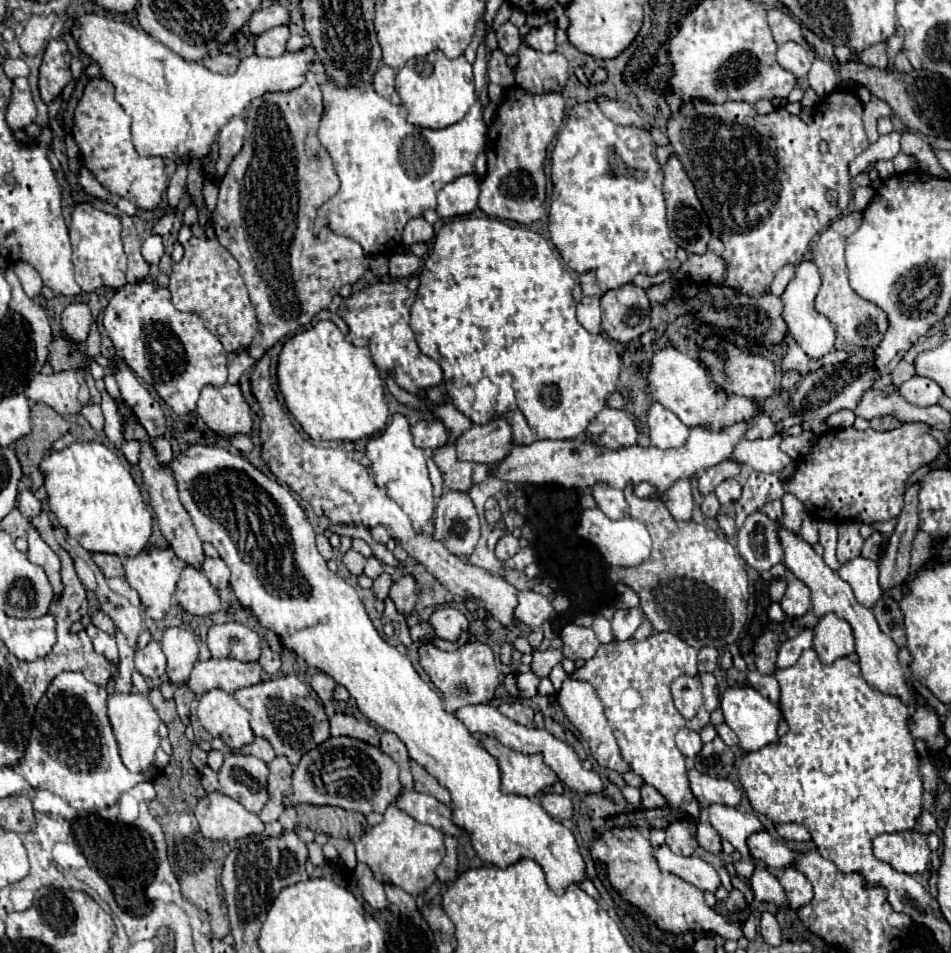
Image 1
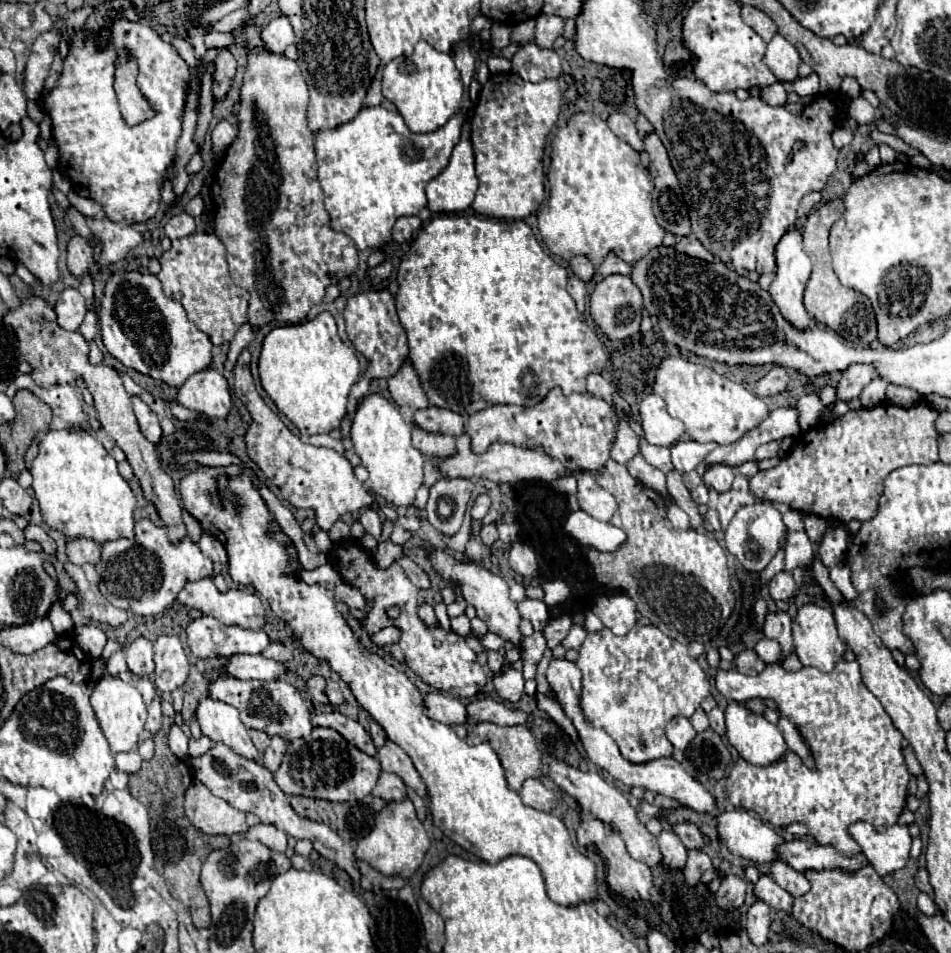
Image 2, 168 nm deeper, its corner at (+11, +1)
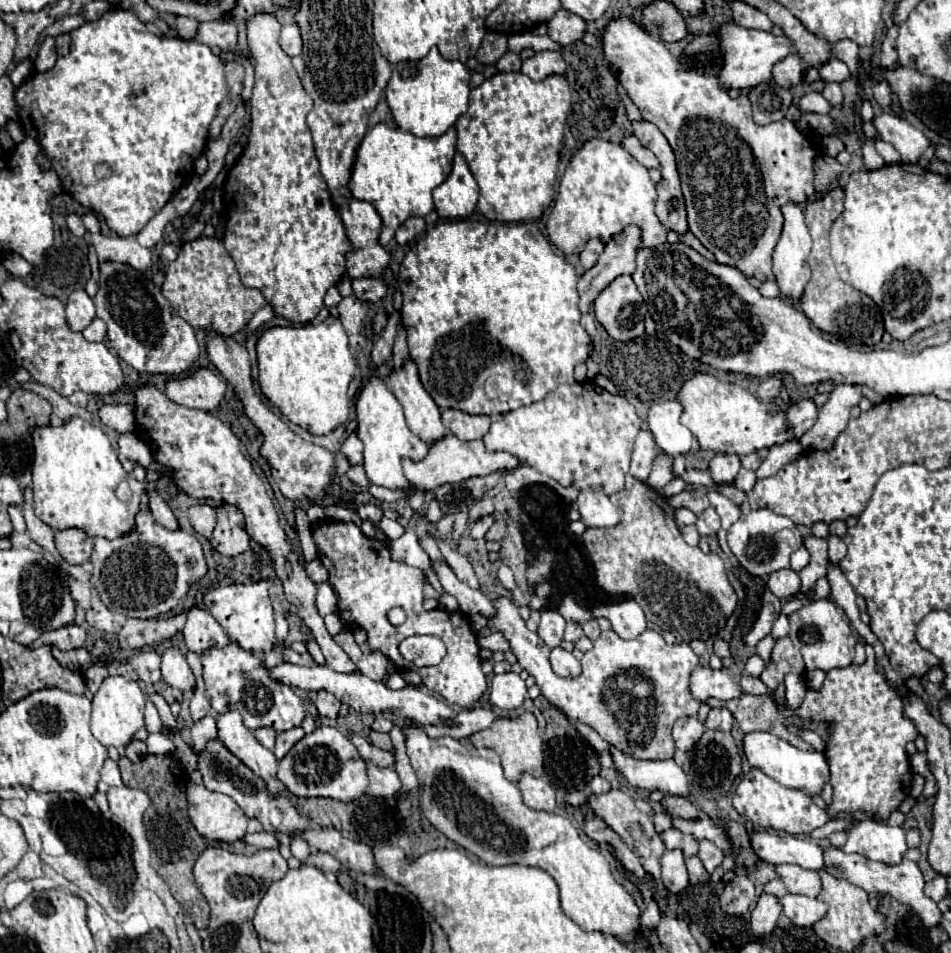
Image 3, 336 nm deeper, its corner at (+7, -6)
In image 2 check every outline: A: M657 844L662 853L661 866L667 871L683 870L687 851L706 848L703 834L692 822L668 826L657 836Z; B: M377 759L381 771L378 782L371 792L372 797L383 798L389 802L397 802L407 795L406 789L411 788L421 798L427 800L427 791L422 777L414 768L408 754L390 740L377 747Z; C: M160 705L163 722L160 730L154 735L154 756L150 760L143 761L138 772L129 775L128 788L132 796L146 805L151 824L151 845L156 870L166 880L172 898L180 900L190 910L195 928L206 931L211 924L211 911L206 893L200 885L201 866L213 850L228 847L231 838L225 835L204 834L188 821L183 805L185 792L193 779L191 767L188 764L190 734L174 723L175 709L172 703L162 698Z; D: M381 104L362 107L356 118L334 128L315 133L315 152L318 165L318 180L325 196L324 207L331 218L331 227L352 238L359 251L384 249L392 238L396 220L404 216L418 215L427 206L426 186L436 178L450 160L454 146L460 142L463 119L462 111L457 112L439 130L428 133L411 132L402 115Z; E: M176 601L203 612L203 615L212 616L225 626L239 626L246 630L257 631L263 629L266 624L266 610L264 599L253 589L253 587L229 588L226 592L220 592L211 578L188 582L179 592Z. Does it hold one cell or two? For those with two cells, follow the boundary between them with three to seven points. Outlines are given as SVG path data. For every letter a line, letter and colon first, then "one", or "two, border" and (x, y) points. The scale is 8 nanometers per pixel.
A: two, border (668, 827), (678, 838), (687, 850)
B: two, border (381, 771), (394, 773), (407, 787)
C: two, border (173, 722), (169, 726), (166, 737), (168, 747), (179, 759), (187, 762)
D: one
E: one

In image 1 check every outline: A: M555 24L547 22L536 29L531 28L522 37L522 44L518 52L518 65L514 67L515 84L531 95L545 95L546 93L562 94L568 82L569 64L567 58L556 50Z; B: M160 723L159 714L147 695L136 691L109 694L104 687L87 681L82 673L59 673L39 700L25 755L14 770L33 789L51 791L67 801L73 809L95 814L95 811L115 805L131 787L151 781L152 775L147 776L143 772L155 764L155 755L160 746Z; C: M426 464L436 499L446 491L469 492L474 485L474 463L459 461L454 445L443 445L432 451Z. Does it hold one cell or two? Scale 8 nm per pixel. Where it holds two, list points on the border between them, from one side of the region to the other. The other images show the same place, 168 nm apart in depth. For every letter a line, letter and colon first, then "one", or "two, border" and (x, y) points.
A: two, border (521, 45), (544, 52), (555, 50)
B: two, border (110, 694), (106, 698), (107, 715), (117, 744), (118, 755), (131, 771), (142, 773)
C: two, border (430, 454), (441, 475), (441, 489), (443, 491)

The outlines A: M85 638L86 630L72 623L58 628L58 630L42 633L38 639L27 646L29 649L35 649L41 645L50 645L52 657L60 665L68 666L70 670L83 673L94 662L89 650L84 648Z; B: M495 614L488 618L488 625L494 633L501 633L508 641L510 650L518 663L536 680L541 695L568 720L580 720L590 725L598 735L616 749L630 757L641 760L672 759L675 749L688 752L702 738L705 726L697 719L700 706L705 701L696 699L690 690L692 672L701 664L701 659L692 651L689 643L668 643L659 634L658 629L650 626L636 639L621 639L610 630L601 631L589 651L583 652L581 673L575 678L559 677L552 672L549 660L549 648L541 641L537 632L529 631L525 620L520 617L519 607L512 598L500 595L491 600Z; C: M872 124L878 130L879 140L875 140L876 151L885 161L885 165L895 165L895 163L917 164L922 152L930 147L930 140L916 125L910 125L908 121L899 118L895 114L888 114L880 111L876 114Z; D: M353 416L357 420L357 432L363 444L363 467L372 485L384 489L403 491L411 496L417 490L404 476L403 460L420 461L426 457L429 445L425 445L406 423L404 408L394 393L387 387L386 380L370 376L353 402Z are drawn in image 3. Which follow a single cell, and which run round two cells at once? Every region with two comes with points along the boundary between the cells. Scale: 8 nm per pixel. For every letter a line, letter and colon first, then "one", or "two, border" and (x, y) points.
A: two, border (50, 645), (52, 643), (56, 644), (63, 650), (79, 650), (83, 648)
B: two, border (696, 716), (683, 716), (673, 723), (670, 734), (675, 748)
C: two, border (879, 140), (885, 140), (890, 143), (900, 155), (901, 161)
D: one

